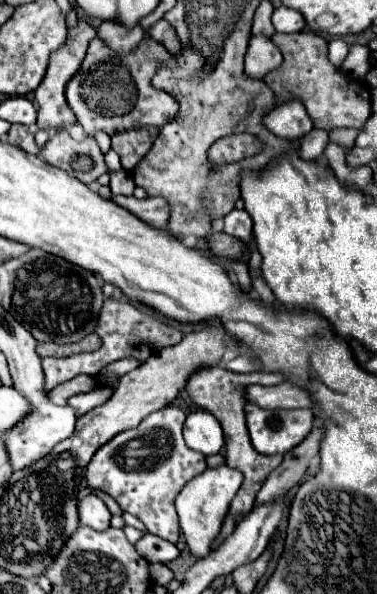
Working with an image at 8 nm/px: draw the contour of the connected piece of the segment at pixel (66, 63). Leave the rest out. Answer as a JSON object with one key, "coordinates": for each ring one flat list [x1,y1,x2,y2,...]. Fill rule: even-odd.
{"coordinates":[[77,20,77,26,69,28,69,32,67,32,67,40,65,40,63,48,57,48,55,52,51,52,51,60,49,60,45,78,41,80,39,88,35,90,35,102,39,104,39,116,37,116,39,128,59,130,59,128,65,128,67,122,75,124,75,116,65,100,65,84,79,70,79,66,85,58,85,52,87,52,87,44,91,42,91,38,95,38,95,34,97,34,97,30,87,20]]}

